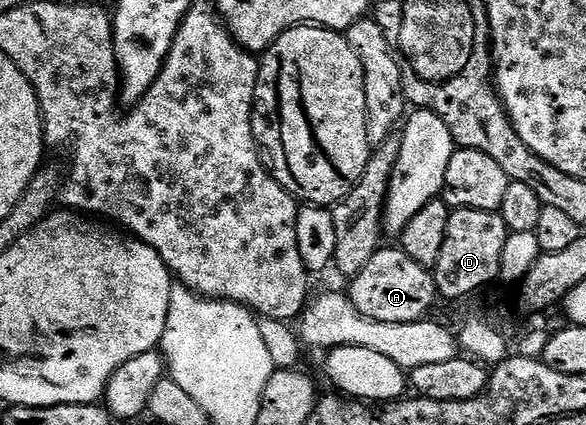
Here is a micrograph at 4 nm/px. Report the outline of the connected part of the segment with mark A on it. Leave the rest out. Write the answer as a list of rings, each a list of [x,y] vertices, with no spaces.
[[[380,247],[379,252],[369,258],[365,270],[350,277],[349,295],[353,306],[357,306],[365,318],[373,318],[377,322],[400,324],[424,319],[437,301],[434,275],[425,266],[417,266],[417,262],[413,262],[402,248],[387,247]]]

